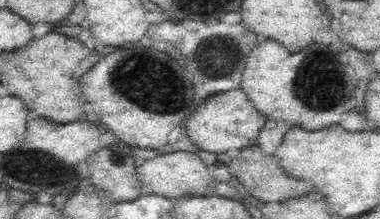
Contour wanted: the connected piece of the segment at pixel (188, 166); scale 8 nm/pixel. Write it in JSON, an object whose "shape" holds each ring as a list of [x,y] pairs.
{"shape":[[[185,151],[177,153],[163,153],[163,155],[144,161],[140,166],[136,166],[136,174],[142,183],[141,195],[155,194],[176,200],[184,195],[205,196],[207,195],[207,185],[213,181],[206,163]]]}

